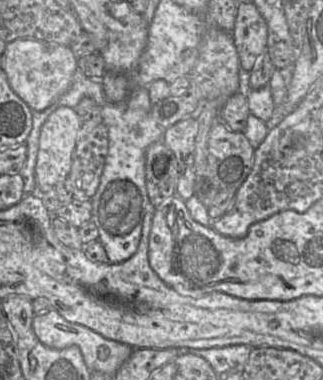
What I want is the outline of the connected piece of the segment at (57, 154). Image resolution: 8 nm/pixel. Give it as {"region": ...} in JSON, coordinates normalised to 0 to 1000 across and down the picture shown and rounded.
{"region":[[[186,279],[164,292],[127,334],[121,355],[121,389],[108,434],[108,503],[96,511],[121,513],[167,497],[183,479],[201,476],[220,434],[223,411],[235,384],[238,355],[254,321],[226,284]]]}

